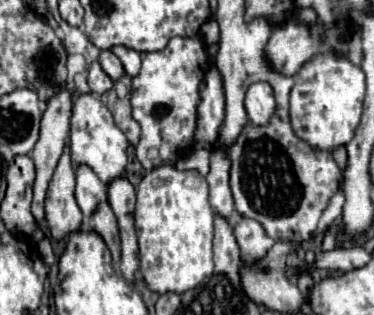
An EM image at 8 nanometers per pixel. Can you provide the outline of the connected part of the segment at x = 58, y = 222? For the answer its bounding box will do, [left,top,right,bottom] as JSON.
[46,150,82,242]

